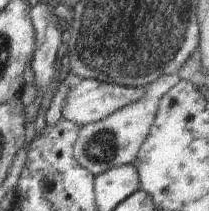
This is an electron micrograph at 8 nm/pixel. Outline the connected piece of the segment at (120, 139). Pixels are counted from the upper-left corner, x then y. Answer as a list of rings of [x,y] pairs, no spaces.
[[[178,74],[162,75],[150,84],[149,91],[143,99],[117,110],[105,119],[82,126],[73,146],[73,155],[77,163],[94,176],[117,166],[132,164],[149,135],[160,99],[166,91],[177,85],[179,80]]]

